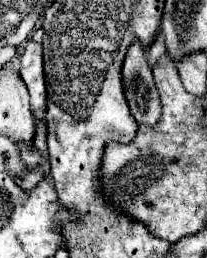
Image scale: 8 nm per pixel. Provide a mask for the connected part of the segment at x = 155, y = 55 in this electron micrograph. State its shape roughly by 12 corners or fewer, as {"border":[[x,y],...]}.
{"border":[[158,32],[147,50],[148,64],[153,69],[159,58],[166,53],[164,38]]}

